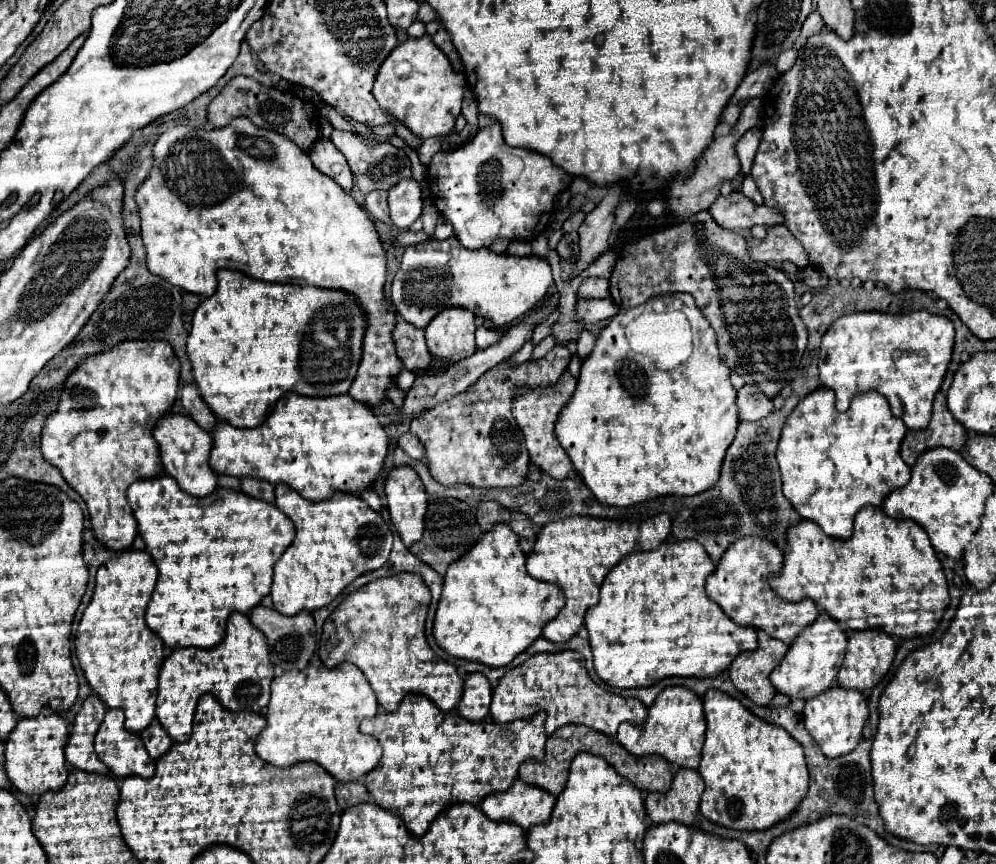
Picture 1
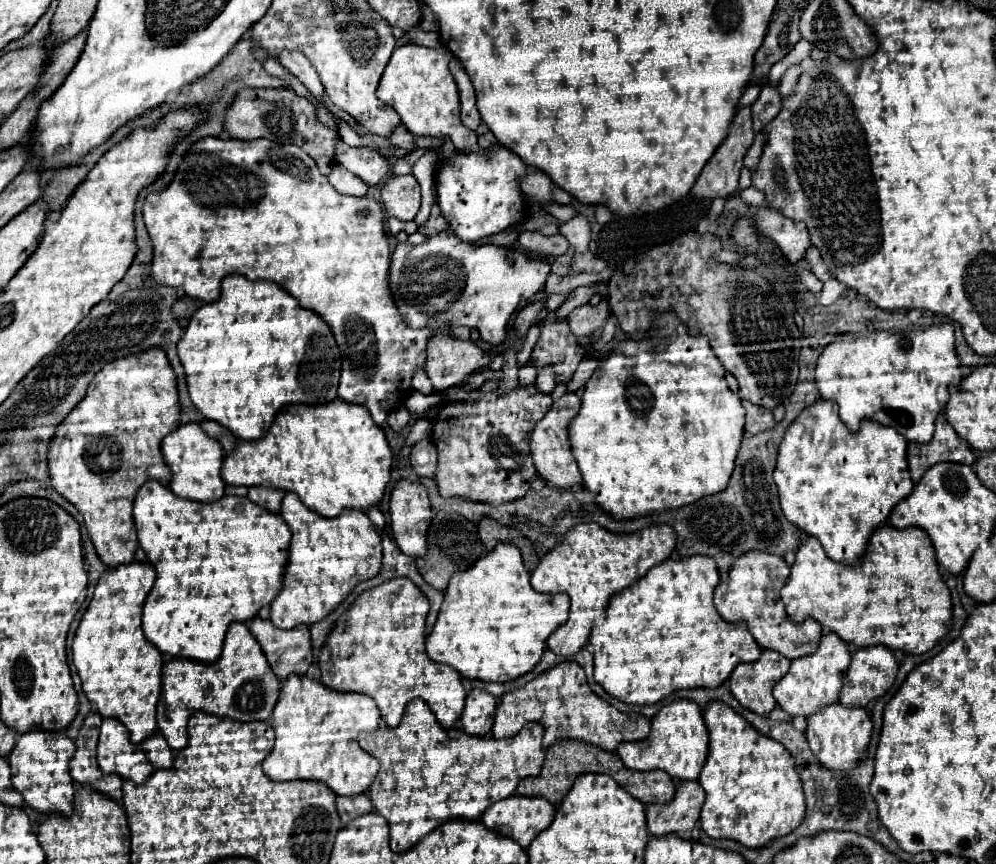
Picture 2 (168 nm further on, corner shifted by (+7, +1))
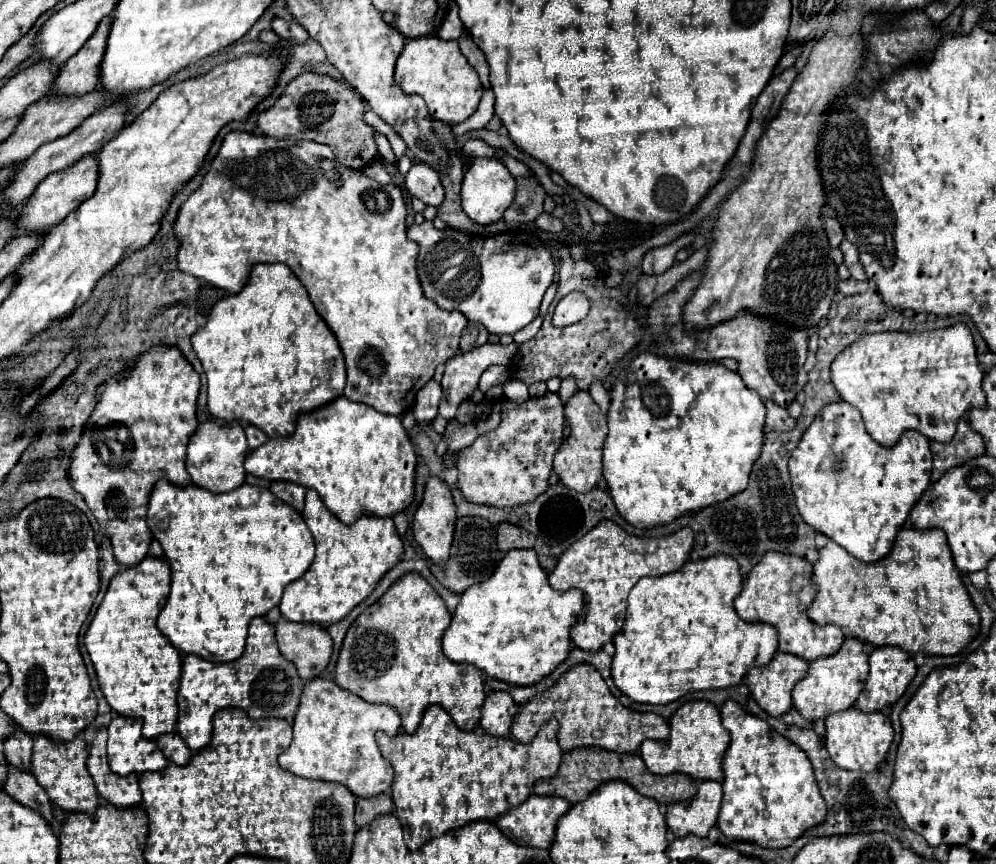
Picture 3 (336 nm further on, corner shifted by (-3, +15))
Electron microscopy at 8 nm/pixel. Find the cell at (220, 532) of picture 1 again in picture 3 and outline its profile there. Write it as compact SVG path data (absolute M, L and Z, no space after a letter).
M159 480L155 484L155 490L153 490L151 500L149 500L147 524L149 524L151 532L153 532L153 536L157 538L157 542L163 546L165 558L167 558L167 562L171 566L171 596L167 598L167 604L165 604L163 612L159 614L159 618L157 618L157 628L163 632L163 636L167 636L171 640L171 644L177 650L181 650L185 654L201 656L201 658L205 658L209 662L233 662L243 654L249 622L255 616L265 616L271 608L275 608L279 604L285 586L299 580L307 572L307 568L313 562L313 554L315 554L315 542L313 542L313 536L311 536L307 524L303 522L303 516L299 512L295 512L295 508L291 508L289 504L283 504L283 500L273 496L267 488L249 486L249 484L243 484L243 486L239 486L239 488L231 490L231 492L225 492L225 494L213 494L213 492L203 490L199 486L179 488L179 486L169 484L167 480Z

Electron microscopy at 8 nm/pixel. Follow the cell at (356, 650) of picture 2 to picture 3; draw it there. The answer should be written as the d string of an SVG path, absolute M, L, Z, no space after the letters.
M405 574L383 594L383 598L379 598L379 602L367 608L347 630L337 660L337 672L335 672L337 686L355 692L357 696L361 696L371 704L387 704L395 708L403 720L405 732L415 732L419 728L423 712L431 704L439 704L441 708L445 708L445 712L453 718L457 728L465 732L475 730L479 724L481 706L487 696L481 678L483 672L471 668L469 664L451 664L451 660L447 660L441 648L441 638L449 624L451 624L451 612L447 610L441 596L431 588L431 584L423 580L419 574Z

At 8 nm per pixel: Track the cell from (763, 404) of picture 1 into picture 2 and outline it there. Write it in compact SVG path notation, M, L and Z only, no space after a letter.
M741 400L743 408L745 408L745 434L759 434L761 430L769 430L775 426L773 414L769 410L765 410L763 406L751 404L747 400Z

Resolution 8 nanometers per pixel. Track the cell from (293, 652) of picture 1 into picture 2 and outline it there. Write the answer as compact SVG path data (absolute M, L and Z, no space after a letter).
M255 616L249 622L251 634L261 644L273 672L285 680L289 674L305 674L313 662L311 638L307 626L293 630L277 630L271 620Z

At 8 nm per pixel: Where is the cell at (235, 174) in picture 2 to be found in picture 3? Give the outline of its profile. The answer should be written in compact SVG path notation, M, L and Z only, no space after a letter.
M231 132L223 140L223 146L221 146L217 158L213 160L211 170L207 172L201 188L197 192L193 192L179 210L177 222L173 226L175 234L181 242L177 262L179 262L179 270L193 274L193 276L197 276L217 288L233 292L233 294L239 292L247 284L255 264L275 264L275 262L287 264L295 272L295 276L301 280L301 284L307 288L315 310L327 322L331 332L337 336L337 342L343 350L345 366L347 366L347 386L343 390L343 396L353 402L363 402L363 404L375 408L377 412L399 416L413 408L415 394L433 378L435 368L439 364L447 362L455 354L455 348L459 348L459 336L461 336L463 328L467 326L467 318L461 312L457 312L457 310L447 312L423 294L423 288L421 288L421 282L417 276L419 244L413 240L407 240L405 216L407 216L407 210L405 210L405 202L403 202L403 192L397 184L391 182L391 184L383 186L383 184L371 180L369 176L365 176L361 170L353 170L353 168L339 164L335 160L331 148L327 148L323 144L315 144L315 142L307 142L307 140L303 140L303 142L275 140L275 138L247 134L247 132Z

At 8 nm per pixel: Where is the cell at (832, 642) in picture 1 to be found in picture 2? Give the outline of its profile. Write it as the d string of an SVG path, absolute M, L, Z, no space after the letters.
M827 632L821 636L817 648L813 654L807 654L803 658L795 658L791 662L791 668L783 678L779 678L773 686L773 696L777 704L793 718L793 716L803 716L807 718L809 714L817 712L819 706L825 706L829 702L839 700L839 690L841 682L845 676L845 670L849 666L851 652L847 644L833 632Z

